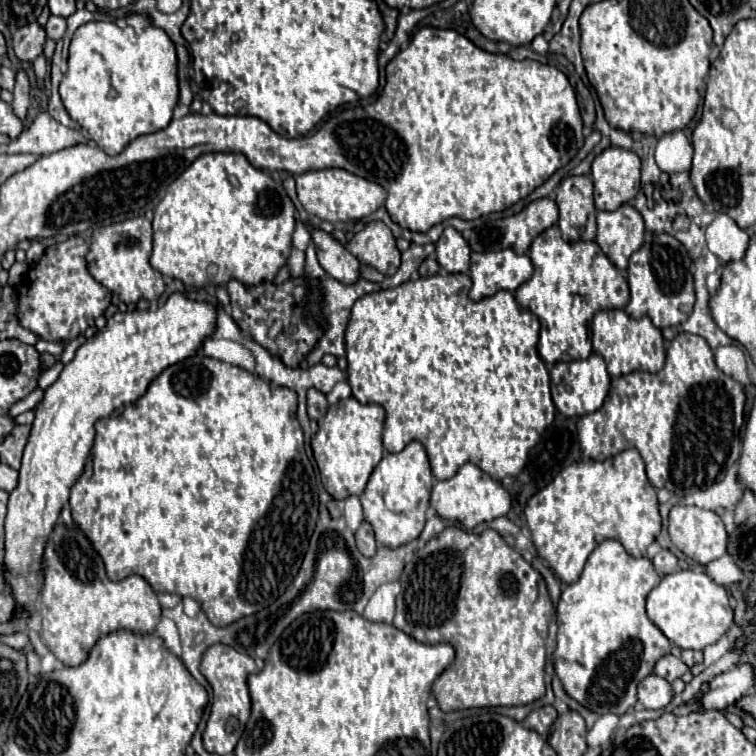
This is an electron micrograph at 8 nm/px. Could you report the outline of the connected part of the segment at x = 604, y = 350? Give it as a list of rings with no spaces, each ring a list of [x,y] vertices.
[[[624,309],[598,311],[592,321],[592,347],[604,357],[610,375],[628,375],[632,371],[656,373],[664,367],[664,337],[648,315],[632,319]]]

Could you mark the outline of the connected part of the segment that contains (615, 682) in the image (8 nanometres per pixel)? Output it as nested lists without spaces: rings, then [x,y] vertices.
[[[606,539],[602,541],[588,557],[580,579],[568,585],[562,591],[558,609],[556,609],[556,651],[552,655],[554,669],[562,679],[562,685],[570,697],[580,705],[604,715],[604,713],[626,713],[636,703],[636,685],[652,673],[654,663],[670,653],[670,641],[666,635],[648,619],[646,615],[646,597],[660,583],[652,561],[648,557],[630,555],[620,541]]]

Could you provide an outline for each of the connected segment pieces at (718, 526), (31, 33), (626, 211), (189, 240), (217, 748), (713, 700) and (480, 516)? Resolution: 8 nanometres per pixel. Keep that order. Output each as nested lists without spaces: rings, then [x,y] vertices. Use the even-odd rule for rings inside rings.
[[[674,505],[670,509],[670,525],[668,525],[668,533],[672,543],[692,561],[706,565],[718,557],[722,557],[726,553],[726,543],[728,543],[728,535],[724,529],[722,519],[714,513],[714,511],[706,511],[700,509],[696,505]]]
[[[38,23],[26,25],[24,29],[18,29],[14,33],[14,53],[20,61],[34,61],[38,55],[42,55],[44,41],[46,33]]]
[[[628,203],[616,211],[598,211],[595,241],[606,257],[624,273],[630,255],[644,243],[642,215]]]
[[[206,153],[200,155],[168,189],[154,209],[154,251],[150,265],[162,275],[182,279],[186,287],[202,287],[206,283],[208,265],[216,263],[216,285],[226,285],[232,277],[244,285],[272,281],[280,267],[286,265],[292,251],[292,233],[296,227],[294,205],[282,183],[274,181],[266,171],[256,169],[242,153]]]
[[[212,645],[206,649],[202,663],[200,663],[200,671],[204,673],[204,677],[208,679],[208,683],[212,685],[214,697],[212,697],[212,709],[210,709],[210,719],[206,723],[206,731],[204,731],[204,749],[208,753],[216,753],[216,755],[228,755],[234,751],[238,739],[244,733],[246,721],[250,717],[250,691],[248,691],[248,675],[256,673],[256,663],[250,655],[238,653],[236,649],[228,647],[228,645]],[[232,719],[236,721],[236,725],[230,725]]]
[[[750,665],[734,667],[734,669],[722,673],[710,681],[708,691],[698,697],[698,703],[700,703],[698,713],[710,711],[710,709],[724,711],[726,707],[734,705],[740,697],[744,697],[752,691],[754,691],[752,667]]]
[[[466,463],[458,469],[458,473],[452,479],[446,481],[436,481],[432,487],[432,497],[430,505],[436,509],[436,513],[442,519],[450,521],[460,521],[464,527],[474,529],[478,523],[492,521],[496,517],[502,517],[510,511],[512,497],[510,493],[502,487],[500,481],[492,479],[488,473],[484,473],[480,467],[474,463]]]

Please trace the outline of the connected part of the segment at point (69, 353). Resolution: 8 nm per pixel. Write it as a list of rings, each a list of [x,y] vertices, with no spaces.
[[[81,335],[77,337],[77,339],[74,339],[70,341],[70,343],[67,343],[67,347],[65,347],[64,351],[62,352],[59,358],[60,361],[64,365],[69,363],[74,358],[76,351],[79,349],[81,345],[83,345],[86,342],[86,340],[87,339],[84,337],[84,335]]]

